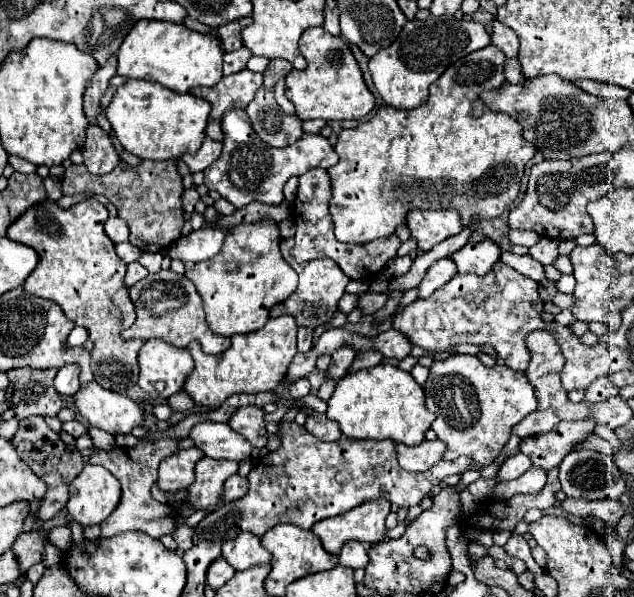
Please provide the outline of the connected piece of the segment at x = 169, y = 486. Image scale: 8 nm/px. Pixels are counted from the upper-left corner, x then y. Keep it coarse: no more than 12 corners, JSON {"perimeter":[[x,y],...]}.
{"perimeter":[[201,449],[177,451],[161,461],[157,485],[175,503],[175,493],[193,483]]}

